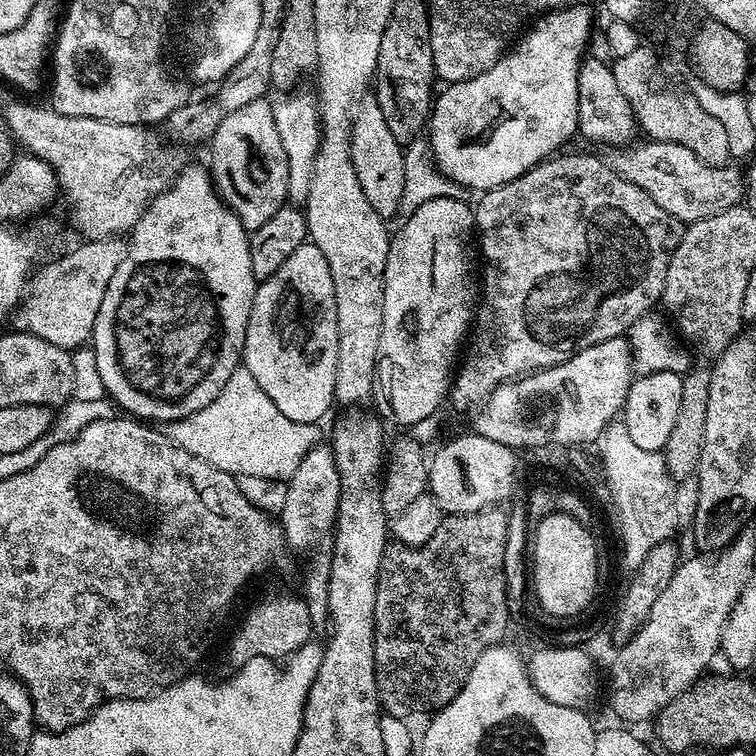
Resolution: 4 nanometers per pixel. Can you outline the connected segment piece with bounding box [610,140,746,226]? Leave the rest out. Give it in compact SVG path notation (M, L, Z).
M674 142L633 143L619 149L610 163L620 175L626 177L634 186L646 190L666 214L670 214L681 225L687 226L702 218L710 218L714 214L722 214L722 210L737 207L744 198L745 173L733 166L717 166L702 162L686 146L678 146Z

